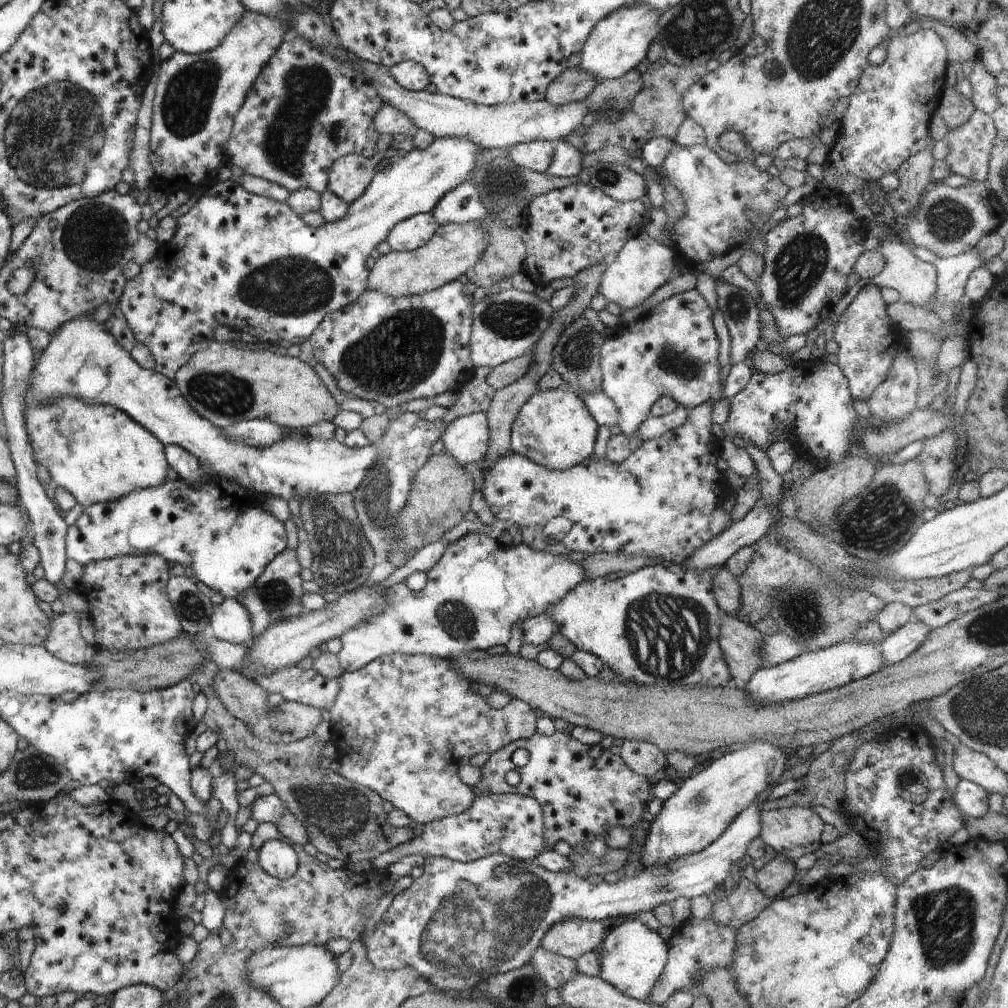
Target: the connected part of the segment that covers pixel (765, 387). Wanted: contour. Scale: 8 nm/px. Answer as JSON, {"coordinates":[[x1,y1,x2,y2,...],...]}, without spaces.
{"coordinates":[[816,358,797,361,773,375,752,373,748,384,730,399,728,420,722,428,727,435,743,438,766,452,774,432,789,433,793,426,801,433,800,444,806,446,808,456,836,462,847,455,850,434,860,419,852,403,848,379,838,365]]}

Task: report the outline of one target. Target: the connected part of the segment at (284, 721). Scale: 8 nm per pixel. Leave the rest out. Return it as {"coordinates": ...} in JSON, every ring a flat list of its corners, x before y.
{"coordinates":[[221,669,215,678,213,689,228,712,246,723,257,737,266,742,288,744,309,737,323,720,319,708,296,701,283,701,279,705,272,706,269,703,270,694,252,678,234,669]]}

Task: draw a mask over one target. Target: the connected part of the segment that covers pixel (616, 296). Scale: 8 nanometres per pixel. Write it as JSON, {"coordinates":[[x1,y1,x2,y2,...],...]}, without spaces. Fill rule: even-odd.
{"coordinates":[[645,230,632,236,619,250,616,257,609,260,601,276,599,292,610,302,625,311,646,300,660,286,676,277,679,272,674,266,674,248,667,242,657,241]]}

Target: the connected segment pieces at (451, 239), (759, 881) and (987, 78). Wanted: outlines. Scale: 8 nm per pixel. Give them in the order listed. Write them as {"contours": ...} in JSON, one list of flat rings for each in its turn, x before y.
{"contours":[[[448,223,438,225,432,238,415,251,391,251,380,255,369,272,366,288,383,292,393,299,427,293,458,280,480,260,487,247,487,233,480,224]],[[778,854,757,871,755,883,764,896,774,898,788,888,791,882,797,880,797,873,799,871,795,867,795,862,783,854]],[[976,58,967,79,972,85,970,100,973,105,992,117,996,108,999,107,997,82,994,75,985,67,982,59]]]}

